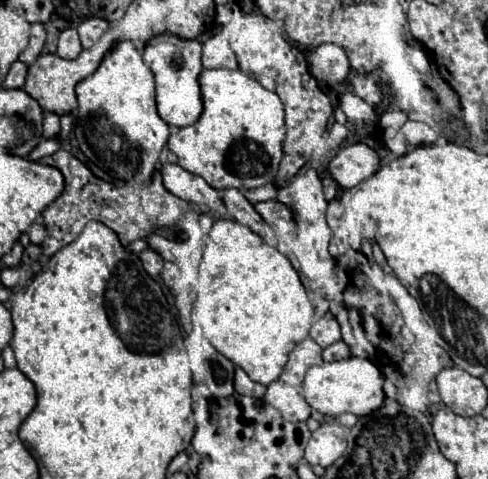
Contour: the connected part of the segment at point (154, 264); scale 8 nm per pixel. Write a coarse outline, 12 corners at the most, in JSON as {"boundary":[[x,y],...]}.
{"boundary":[[144,250],[138,258],[150,276],[162,272],[164,260],[154,250]]}

